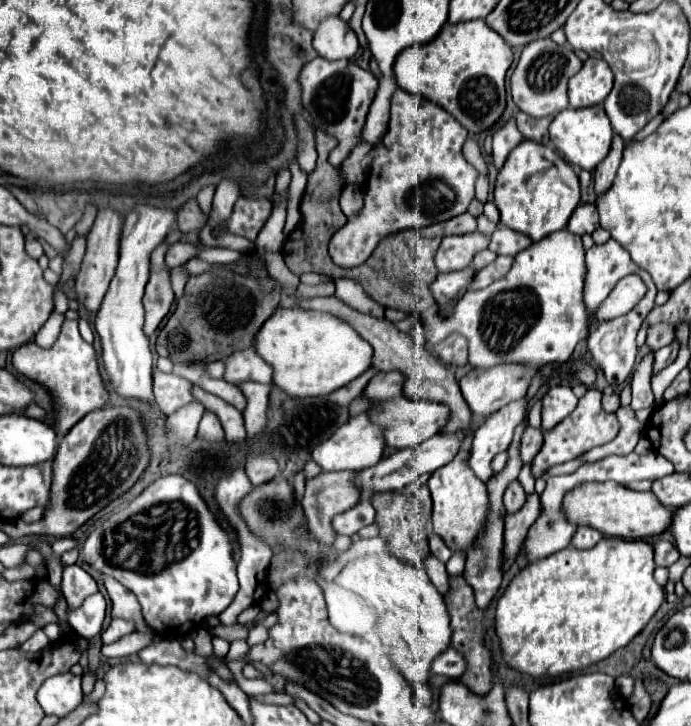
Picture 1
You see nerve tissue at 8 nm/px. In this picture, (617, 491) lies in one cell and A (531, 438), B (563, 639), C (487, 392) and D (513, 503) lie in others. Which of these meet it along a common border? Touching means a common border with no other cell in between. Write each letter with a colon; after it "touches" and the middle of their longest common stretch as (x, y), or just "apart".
A: apart
B: touches (624, 538)
C: apart
D: apart

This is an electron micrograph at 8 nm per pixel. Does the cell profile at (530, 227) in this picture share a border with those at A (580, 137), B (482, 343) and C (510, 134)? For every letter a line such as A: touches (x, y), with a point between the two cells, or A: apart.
A: touches (562, 156)
B: touches (550, 234)
C: touches (509, 155)

